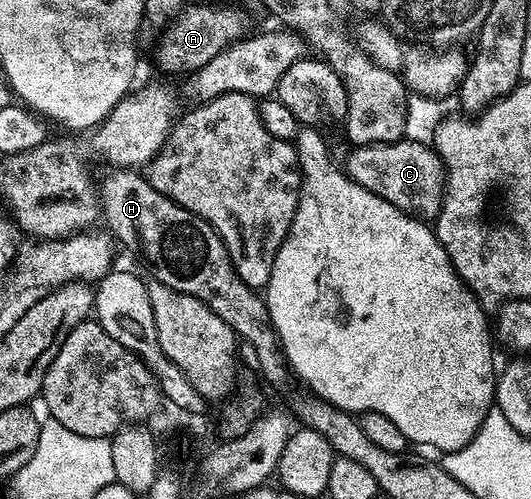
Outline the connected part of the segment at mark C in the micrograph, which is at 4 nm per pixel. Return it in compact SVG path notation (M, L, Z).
M402 140L358 146L350 151L343 169L354 182L367 188L367 192L375 192L375 196L387 200L404 214L422 220L436 219L445 197L446 173L445 165L432 145Z

